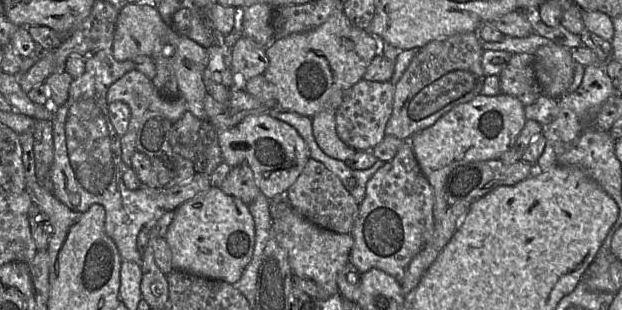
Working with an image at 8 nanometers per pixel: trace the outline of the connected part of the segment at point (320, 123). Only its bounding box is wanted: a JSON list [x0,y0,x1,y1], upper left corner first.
[312,109,356,161]

